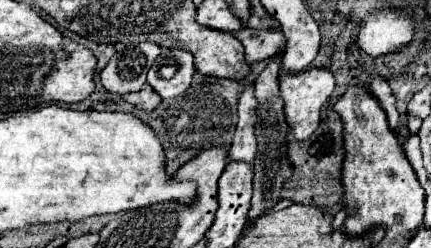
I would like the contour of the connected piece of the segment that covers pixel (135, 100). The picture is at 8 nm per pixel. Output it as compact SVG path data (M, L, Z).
M144 84L140 92L126 94L126 96L122 96L122 98L124 98L126 102L134 104L136 108L144 108L144 110L154 110L154 108L162 102L162 98L154 92L154 88L150 88L150 84Z

